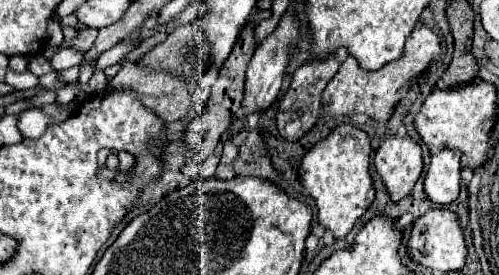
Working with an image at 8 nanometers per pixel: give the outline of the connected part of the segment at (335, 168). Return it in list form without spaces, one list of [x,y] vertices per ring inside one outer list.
[[[334,130],[328,138],[314,144],[300,162],[300,182],[316,200],[318,224],[332,232],[336,240],[344,238],[356,220],[368,210],[374,200],[374,186],[370,178],[370,142],[364,132],[356,136],[342,136]]]

